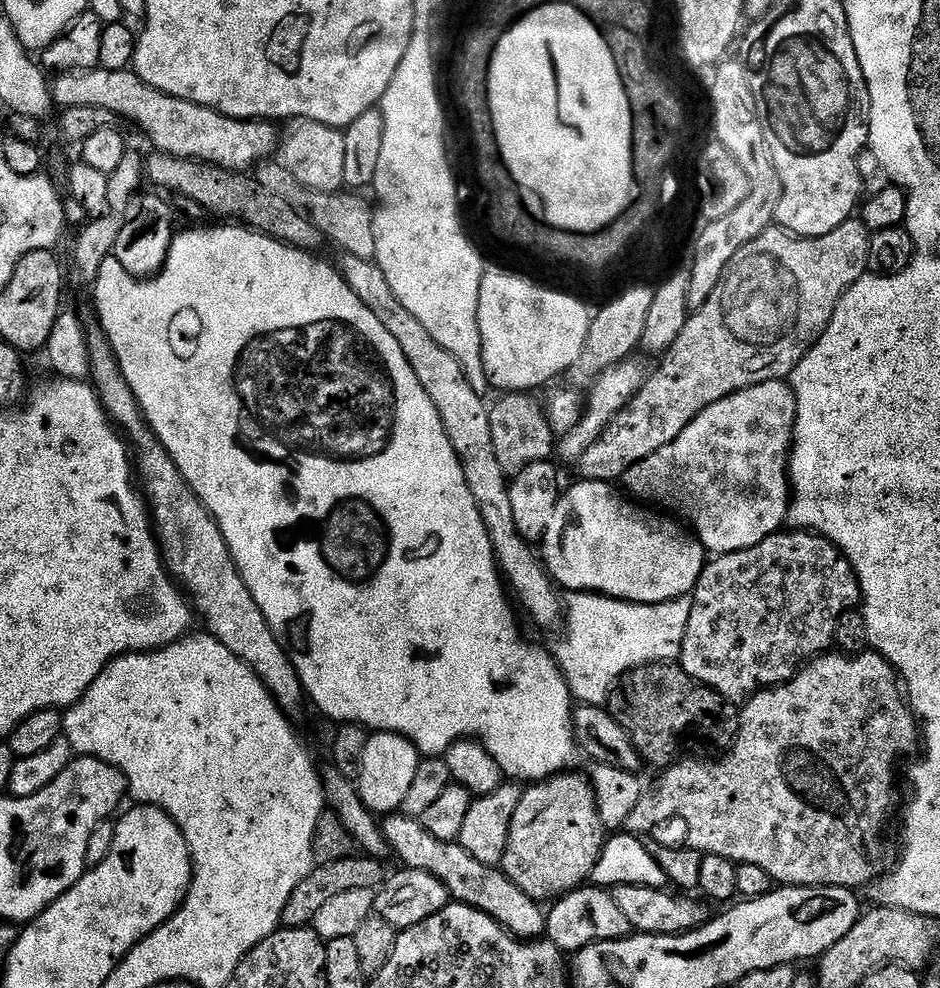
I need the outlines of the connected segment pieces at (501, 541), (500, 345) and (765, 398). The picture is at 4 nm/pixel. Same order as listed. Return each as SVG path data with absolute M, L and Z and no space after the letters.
M347 254L340 256L338 271L344 278L346 287L354 296L362 298L363 304L374 314L378 322L394 338L398 338L400 352L406 354L408 367L414 370L416 381L422 382L422 390L430 394L434 406L438 406L438 414L442 418L442 426L446 426L446 434L460 456L466 474L466 482L470 486L470 494L474 494L474 502L488 527L492 539L492 549L496 551L496 563L499 571L506 579L507 585L514 593L515 599L532 615L532 620L540 628L559 629L566 620L566 600L541 557L529 541L518 534L518 526L514 526L514 510L510 507L509 473L502 470L498 462L498 454L494 454L494 438L490 436L489 405L485 397L480 396L466 382L466 374L450 354L450 350L442 350L434 337L426 331L426 326L394 298L394 290L390 290L390 282L386 282L386 274L376 265L375 260L363 260Z
M503 266L489 267L485 271L478 298L478 330L482 334L482 362L493 389L501 388L499 391L504 394L531 393L536 390L532 388L543 389L555 381L552 380L555 376L563 372L565 375L572 369L586 342L590 311L583 299L564 300L564 297L556 296L553 292L540 292L540 288L532 288L532 284L524 284L524 280L515 280L513 276L506 275Z
M771 380L741 392L731 392L722 398L722 402L714 402L714 406L702 410L702 414L698 414L698 418L694 418L678 438L674 438L674 442L650 454L648 460L630 466L622 484L628 487L629 497L637 496L640 500L661 504L669 508L664 509L669 513L677 512L672 514L681 521L688 520L687 527L700 541L705 553L725 556L750 550L785 527L790 503L788 462L795 425L796 399L791 383Z

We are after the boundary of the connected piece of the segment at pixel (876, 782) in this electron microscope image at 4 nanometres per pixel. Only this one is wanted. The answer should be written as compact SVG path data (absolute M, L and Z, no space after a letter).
M832 650L823 656L809 659L792 679L784 684L777 684L771 688L764 688L748 697L739 709L740 729L736 732L736 740L721 760L707 764L704 760L684 758L671 765L663 773L657 788L652 788L641 795L638 806L630 810L630 818L626 818L624 828L633 834L652 834L659 824L672 820L677 816L684 820L688 827L687 847L696 849L701 854L721 856L736 864L753 864L762 866L766 874L770 874L773 882L780 886L803 886L806 888L851 888L860 890L863 884L868 884L881 875L882 868L876 863L884 852L884 844L880 835L896 808L896 792L892 787L896 784L896 763L903 756L908 756L912 751L917 751L922 740L922 732L918 721L902 691L901 681L892 663L877 652L865 650L856 655L841 654Z

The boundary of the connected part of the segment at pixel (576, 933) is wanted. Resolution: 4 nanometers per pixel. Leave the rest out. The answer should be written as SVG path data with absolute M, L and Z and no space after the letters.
M581 886L575 892L561 896L546 912L547 939L565 954L581 952L587 944L597 944L600 940L622 940L632 931L611 891L600 886Z

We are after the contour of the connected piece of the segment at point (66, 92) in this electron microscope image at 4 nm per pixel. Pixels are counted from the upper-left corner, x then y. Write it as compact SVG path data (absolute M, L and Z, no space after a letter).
M97 66L91 70L61 72L55 79L51 81L52 98L61 109L100 107L112 111L122 120L133 120L148 135L155 151L175 156L177 160L201 160L228 168L231 172L242 172L255 169L257 164L269 159L282 139L281 133L276 133L275 123L233 120L192 100L174 98L142 82L142 78L138 78L132 70L111 72Z

